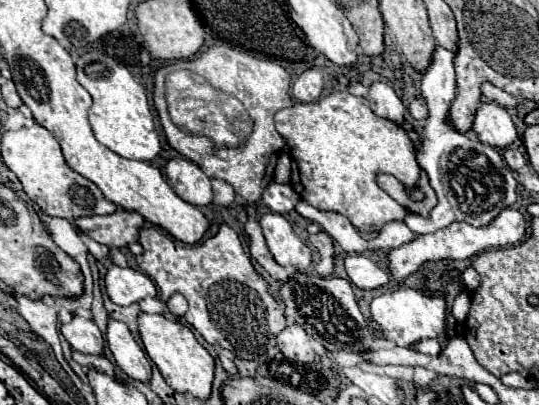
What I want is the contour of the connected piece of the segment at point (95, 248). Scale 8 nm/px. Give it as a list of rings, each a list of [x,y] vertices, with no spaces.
[[[77,229],[77,235],[81,237],[81,241],[87,245],[87,249],[89,249],[89,253],[99,261],[99,263],[103,263],[105,267],[109,267],[111,265],[111,257],[109,257],[109,253],[111,253],[111,249],[107,247],[107,245],[101,245],[101,243],[97,243],[97,241],[93,241],[91,237],[87,237],[81,229]]]

